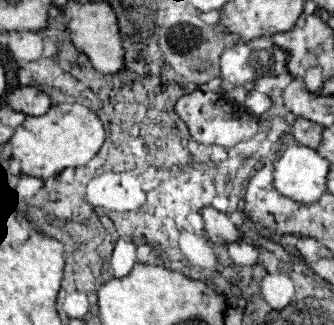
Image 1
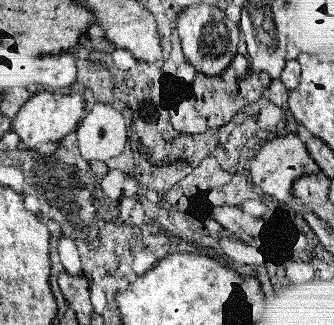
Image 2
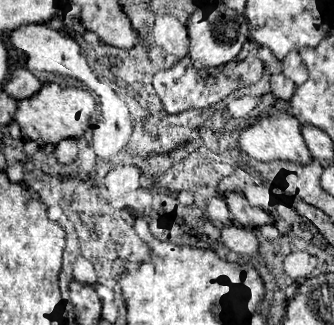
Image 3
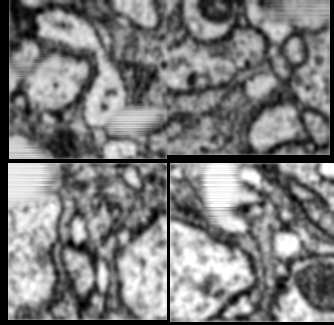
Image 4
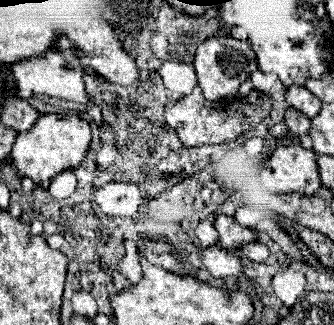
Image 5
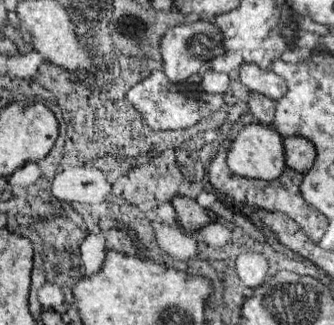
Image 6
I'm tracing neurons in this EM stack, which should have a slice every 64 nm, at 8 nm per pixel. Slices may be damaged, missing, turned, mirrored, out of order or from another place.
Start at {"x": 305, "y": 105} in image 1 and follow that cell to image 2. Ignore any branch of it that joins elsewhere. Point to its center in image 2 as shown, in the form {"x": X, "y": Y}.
{"x": 291, "y": 76}

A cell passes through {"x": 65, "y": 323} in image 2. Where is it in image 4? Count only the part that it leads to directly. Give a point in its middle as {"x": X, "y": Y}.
{"x": 66, "y": 313}

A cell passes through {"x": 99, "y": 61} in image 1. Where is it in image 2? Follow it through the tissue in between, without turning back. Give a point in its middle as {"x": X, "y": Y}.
{"x": 126, "y": 25}

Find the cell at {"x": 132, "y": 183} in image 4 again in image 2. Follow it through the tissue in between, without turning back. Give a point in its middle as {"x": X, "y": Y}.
{"x": 127, "y": 205}

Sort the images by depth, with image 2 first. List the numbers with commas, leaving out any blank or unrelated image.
2, 4, 3, 5, 6, 1

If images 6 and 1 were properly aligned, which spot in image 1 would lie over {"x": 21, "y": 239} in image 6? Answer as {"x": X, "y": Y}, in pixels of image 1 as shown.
{"x": 55, "y": 239}

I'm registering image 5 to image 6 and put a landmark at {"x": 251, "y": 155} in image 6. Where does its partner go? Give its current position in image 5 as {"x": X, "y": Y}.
{"x": 287, "y": 173}

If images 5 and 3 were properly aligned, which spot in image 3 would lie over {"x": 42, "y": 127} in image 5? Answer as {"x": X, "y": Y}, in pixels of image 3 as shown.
{"x": 44, "y": 98}

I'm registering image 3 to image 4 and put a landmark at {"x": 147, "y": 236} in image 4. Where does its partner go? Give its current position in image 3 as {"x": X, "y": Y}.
{"x": 155, "y": 268}

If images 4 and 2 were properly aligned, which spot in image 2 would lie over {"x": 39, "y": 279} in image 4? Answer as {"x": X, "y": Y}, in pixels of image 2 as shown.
{"x": 40, "y": 315}

